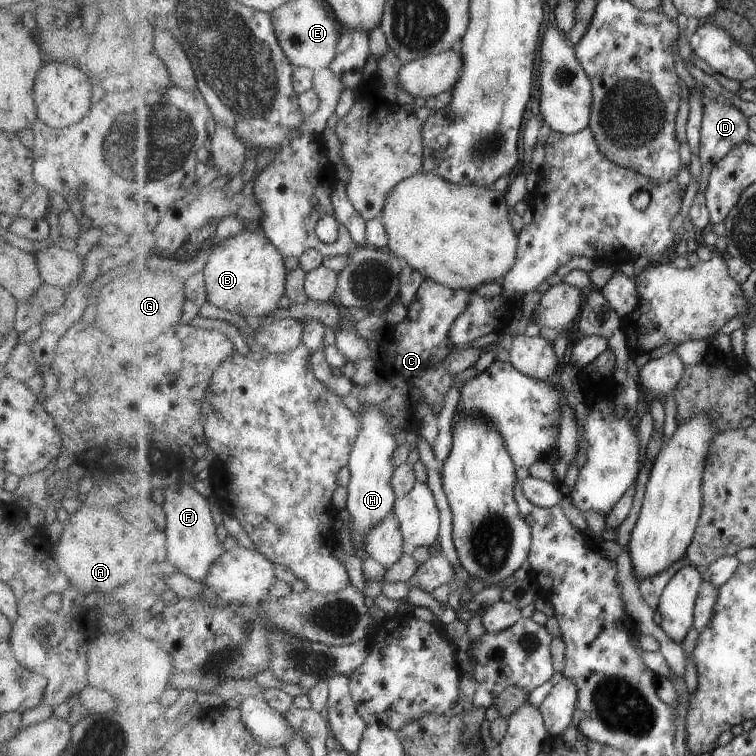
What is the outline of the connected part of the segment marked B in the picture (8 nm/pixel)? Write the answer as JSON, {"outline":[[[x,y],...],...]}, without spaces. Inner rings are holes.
{"outline":[[[263,228],[260,231],[245,230],[239,234],[236,230],[226,240],[219,240],[204,270],[208,302],[249,320],[265,317],[279,308],[288,280],[282,252],[269,240]]]}

